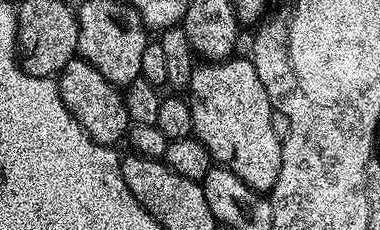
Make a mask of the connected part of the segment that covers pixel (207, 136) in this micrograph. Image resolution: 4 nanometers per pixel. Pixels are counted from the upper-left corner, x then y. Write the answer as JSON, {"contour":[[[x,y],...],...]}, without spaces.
{"contour":[[[236,55],[231,59],[197,64],[196,70],[190,75],[186,96],[190,115],[194,115],[193,134],[208,148],[213,162],[234,171],[242,183],[254,187],[259,193],[267,194],[271,191],[282,167],[282,143],[273,134],[273,125],[270,124],[272,104],[251,60],[244,58],[243,61],[240,55]]]}

